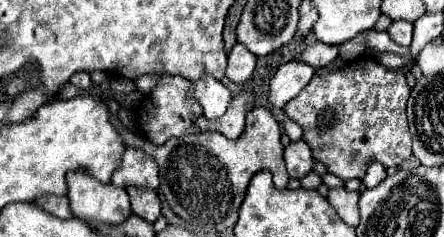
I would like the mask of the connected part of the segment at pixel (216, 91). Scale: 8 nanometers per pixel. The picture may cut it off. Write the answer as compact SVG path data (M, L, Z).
M204 75L198 81L194 81L192 93L204 107L204 117L208 117L208 119L222 117L222 113L226 113L230 101L232 101L232 93L220 81L216 81L212 75Z

